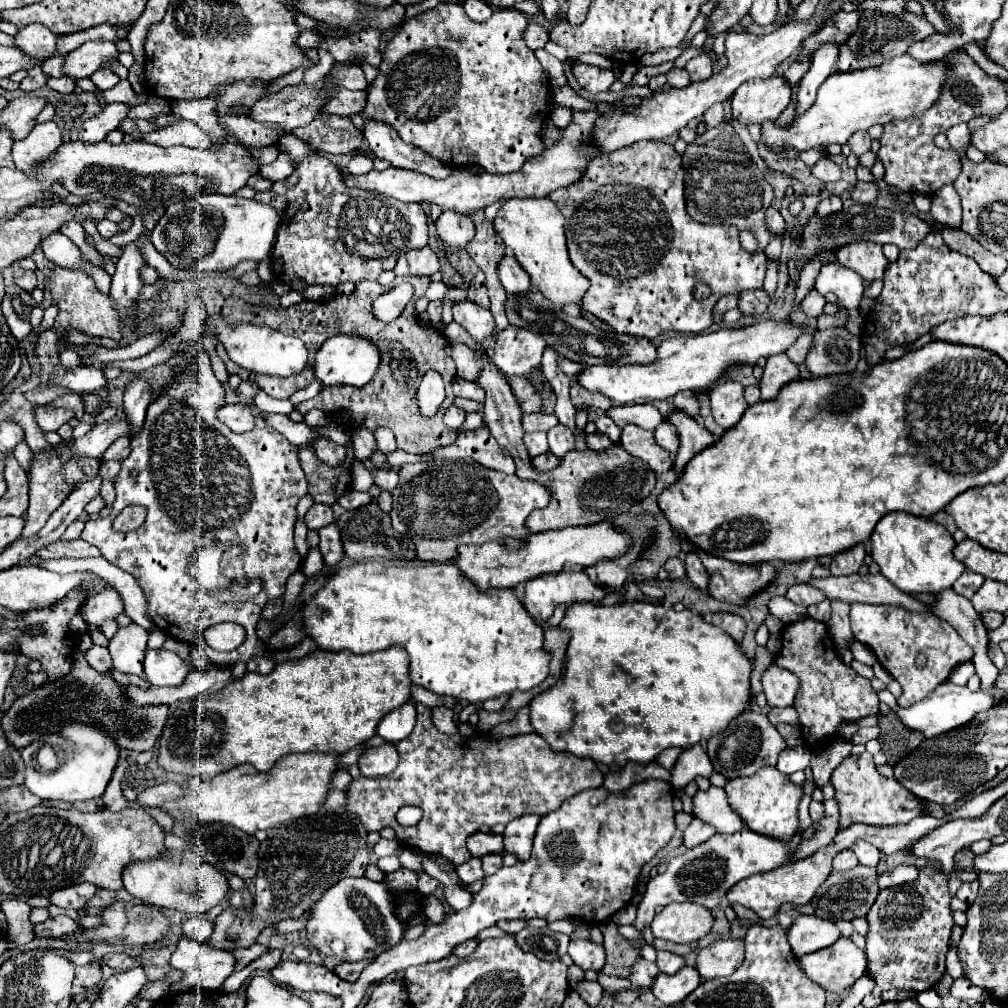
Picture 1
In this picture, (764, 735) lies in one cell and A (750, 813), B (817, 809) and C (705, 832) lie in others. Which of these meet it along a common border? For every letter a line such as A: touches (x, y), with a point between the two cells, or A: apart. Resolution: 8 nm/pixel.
A: touches (752, 774)
B: apart
C: apart

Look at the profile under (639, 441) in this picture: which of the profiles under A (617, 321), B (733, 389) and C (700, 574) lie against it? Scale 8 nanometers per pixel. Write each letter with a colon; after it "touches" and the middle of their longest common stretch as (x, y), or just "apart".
A: apart
B: apart
C: apart

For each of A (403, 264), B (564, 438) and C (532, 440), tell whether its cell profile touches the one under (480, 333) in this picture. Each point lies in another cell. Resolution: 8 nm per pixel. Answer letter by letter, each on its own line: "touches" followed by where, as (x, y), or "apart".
A: apart
B: apart
C: apart

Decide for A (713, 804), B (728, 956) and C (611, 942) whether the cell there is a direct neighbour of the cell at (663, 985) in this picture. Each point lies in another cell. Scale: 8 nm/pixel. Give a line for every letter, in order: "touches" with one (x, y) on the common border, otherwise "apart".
A: apart
B: touches (698, 973)
C: apart

